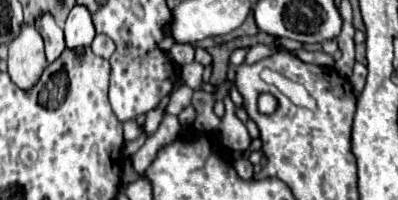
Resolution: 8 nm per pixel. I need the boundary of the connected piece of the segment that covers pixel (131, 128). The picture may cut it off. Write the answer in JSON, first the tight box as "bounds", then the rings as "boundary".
{"bounds":[124,120,144,142],"boundary":[[[136,120],[124,122],[124,138],[126,138],[126,142],[136,140],[140,134],[144,134],[144,126],[140,126]]]}

